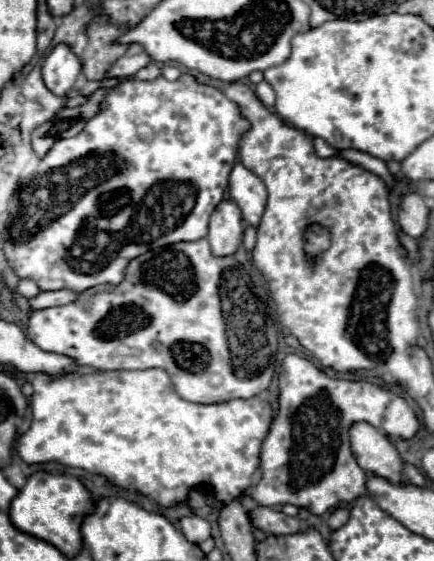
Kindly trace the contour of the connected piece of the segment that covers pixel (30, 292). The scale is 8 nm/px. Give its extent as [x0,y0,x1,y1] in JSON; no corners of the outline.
[17,279,41,299]

